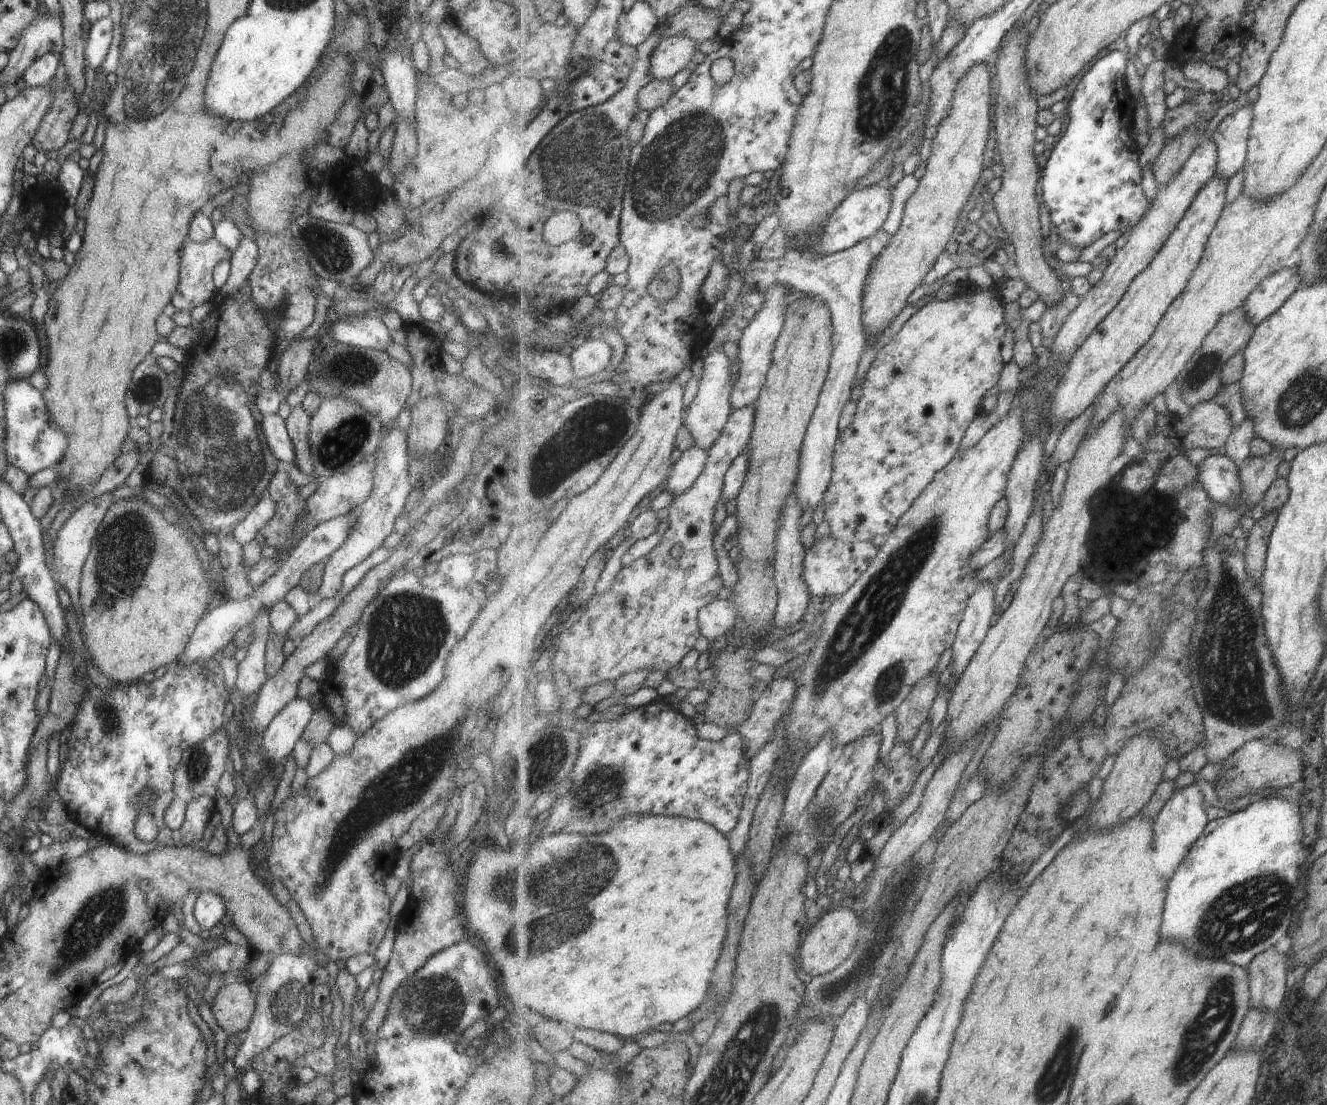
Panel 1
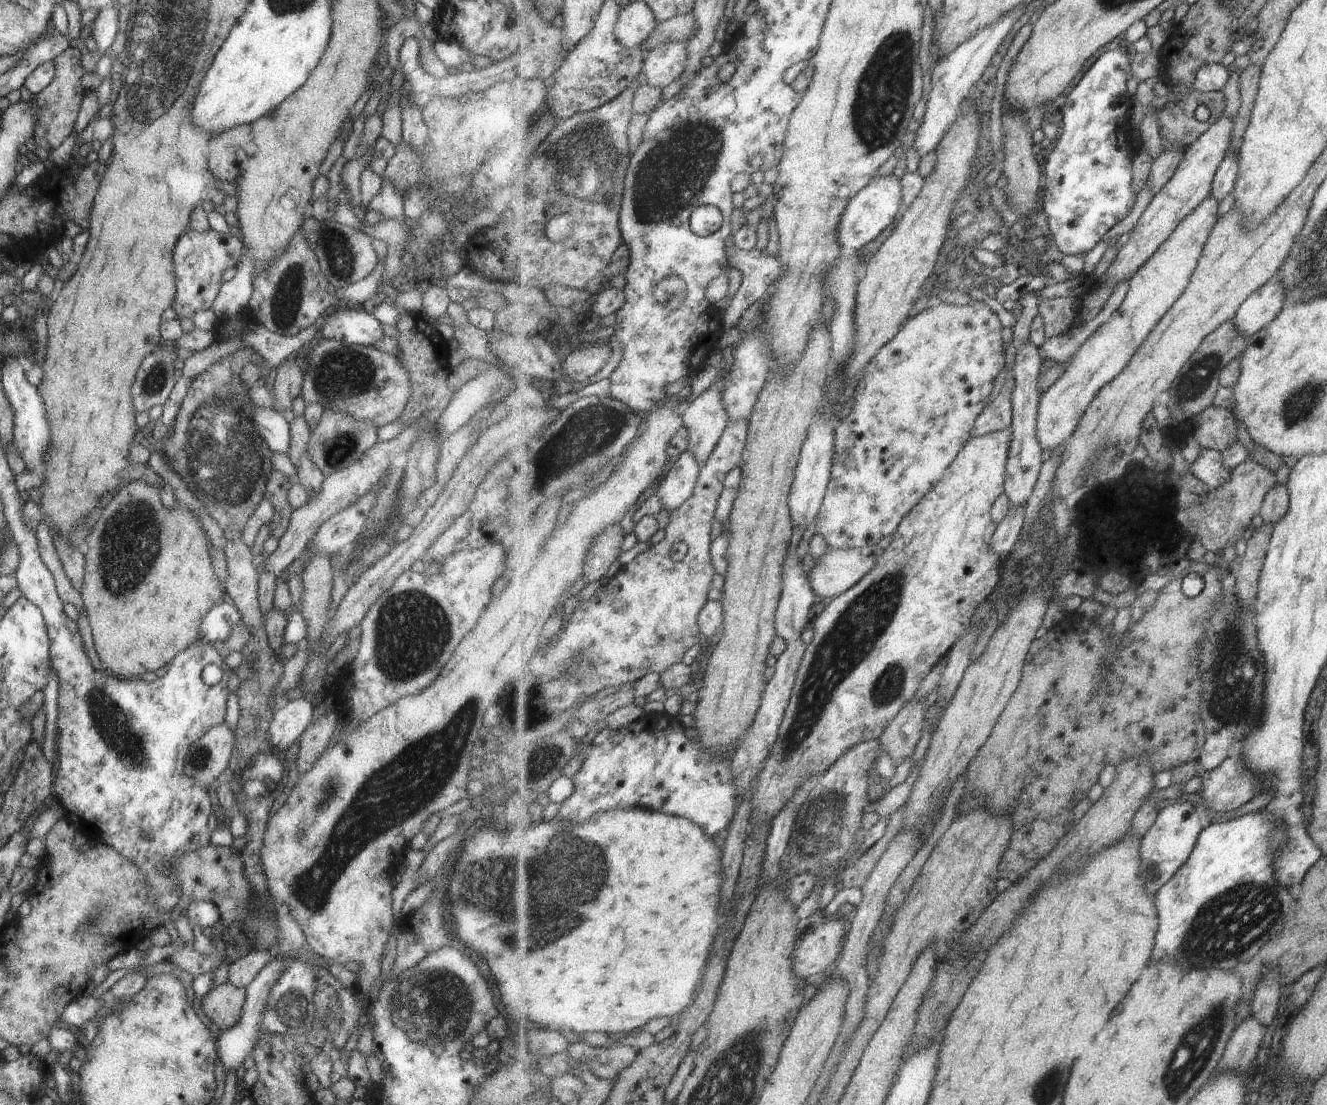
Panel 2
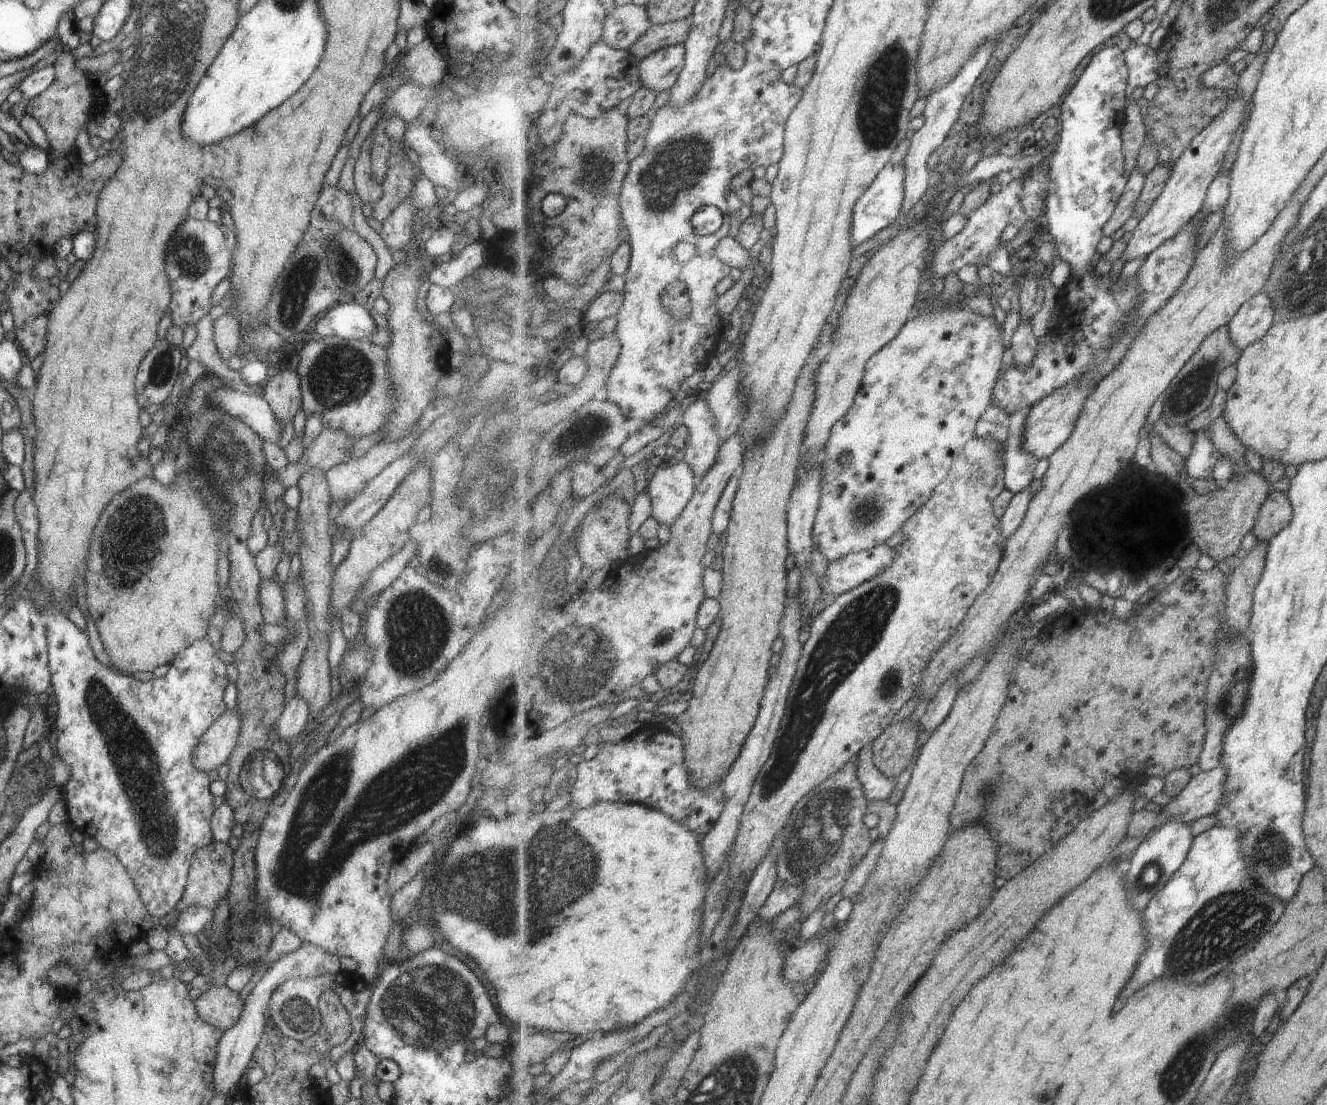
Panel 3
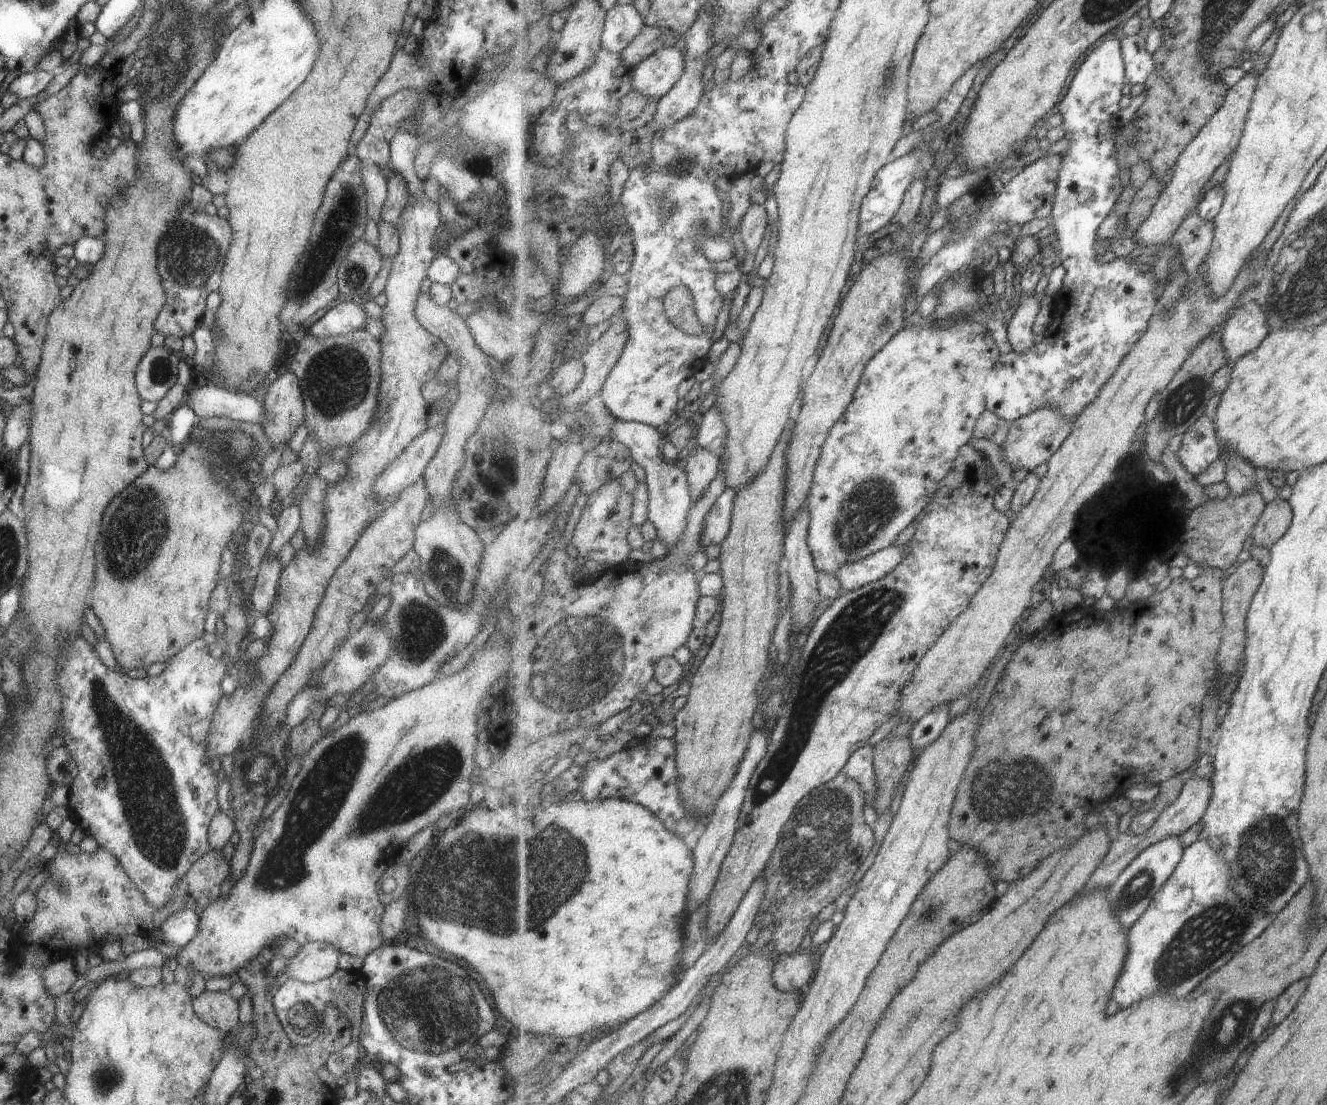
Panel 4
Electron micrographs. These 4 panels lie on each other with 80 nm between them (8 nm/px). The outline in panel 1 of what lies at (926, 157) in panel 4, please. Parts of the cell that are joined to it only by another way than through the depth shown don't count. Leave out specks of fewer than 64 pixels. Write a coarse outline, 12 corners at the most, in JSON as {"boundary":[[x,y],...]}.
{"boundary":[[888,181],[851,193],[826,221],[825,256],[882,234]]}

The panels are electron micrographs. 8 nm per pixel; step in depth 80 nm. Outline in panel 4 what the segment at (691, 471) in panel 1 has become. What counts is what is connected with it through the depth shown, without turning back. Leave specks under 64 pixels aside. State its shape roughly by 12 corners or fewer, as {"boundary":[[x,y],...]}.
{"boundary":[[615,422],[611,438],[646,471],[649,516],[670,548],[692,506],[689,476],[656,453],[662,430]]}

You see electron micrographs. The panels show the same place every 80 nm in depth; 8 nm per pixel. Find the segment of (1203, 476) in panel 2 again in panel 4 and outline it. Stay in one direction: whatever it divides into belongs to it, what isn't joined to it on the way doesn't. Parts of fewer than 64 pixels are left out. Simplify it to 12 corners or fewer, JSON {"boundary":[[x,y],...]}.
{"boundary":[[1207,416],[1181,440],[1179,460],[1195,478],[1221,459]]}

